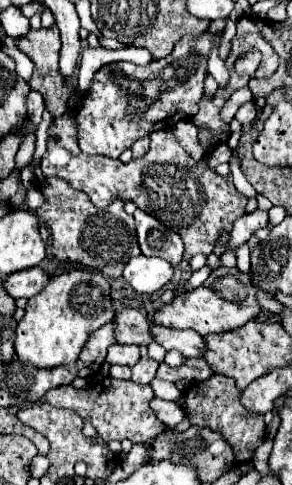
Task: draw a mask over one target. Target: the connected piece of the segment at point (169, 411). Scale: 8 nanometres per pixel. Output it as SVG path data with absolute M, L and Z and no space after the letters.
M152 398L152 404L150 408L154 410L156 418L160 422L164 422L166 426L176 426L178 422L182 422L184 414L180 410L180 406L176 402L170 402L170 400L160 400L160 398Z

